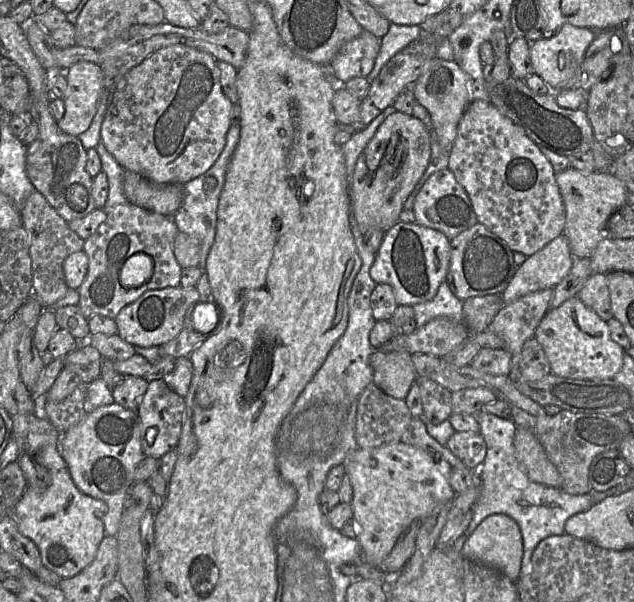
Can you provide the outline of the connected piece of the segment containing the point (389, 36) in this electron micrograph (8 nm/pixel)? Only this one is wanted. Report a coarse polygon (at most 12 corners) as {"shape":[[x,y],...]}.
{"shape":[[390,24],[381,39],[381,49],[371,83],[383,66],[422,35],[418,25]]}

